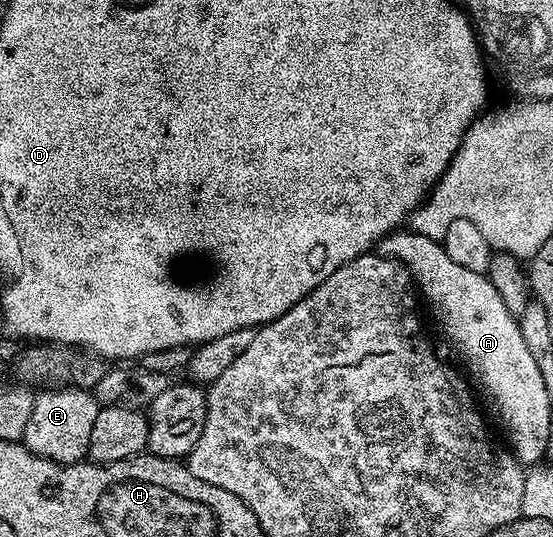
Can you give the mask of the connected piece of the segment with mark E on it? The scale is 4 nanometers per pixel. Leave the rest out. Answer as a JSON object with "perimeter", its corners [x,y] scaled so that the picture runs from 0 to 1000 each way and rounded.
{"perimeter":[[[83,723],[67,728],[40,823],[52,842],[80,849],[101,864],[143,864],[157,851],[163,793],[170,793],[170,778],[177,778],[183,758],[172,736],[156,723]]]}

